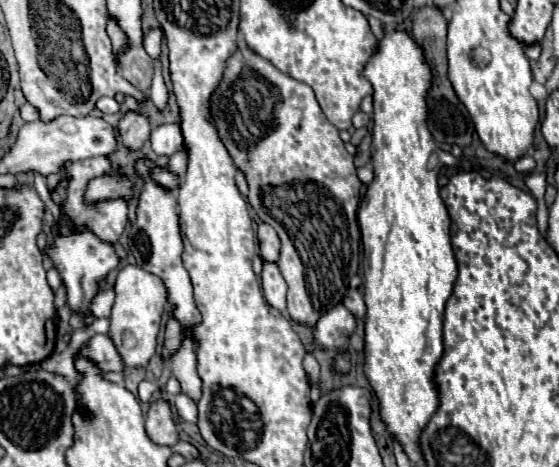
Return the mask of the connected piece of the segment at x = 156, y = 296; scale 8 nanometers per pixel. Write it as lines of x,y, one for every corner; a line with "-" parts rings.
126,265
120,269
116,285
116,301
110,315
110,337
126,367
144,367
156,351
156,337
160,331
160,321
164,307
168,303
168,293
164,281
138,265

